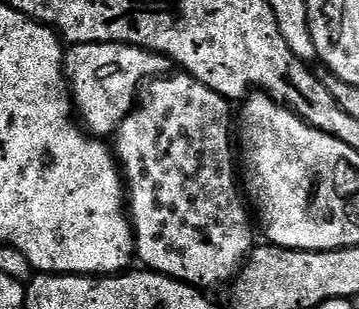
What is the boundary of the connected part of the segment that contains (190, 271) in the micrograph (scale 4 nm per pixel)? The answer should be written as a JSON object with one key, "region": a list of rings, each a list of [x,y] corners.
{"region":[[[176,73],[149,82],[132,112],[124,123],[120,123],[118,132],[112,138],[112,149],[128,194],[137,260],[142,260],[147,270],[174,277],[203,291],[211,291],[217,285],[225,286],[233,282],[255,248],[254,229],[250,226],[252,213],[240,188],[236,145],[230,142],[231,102],[189,73]]]}

